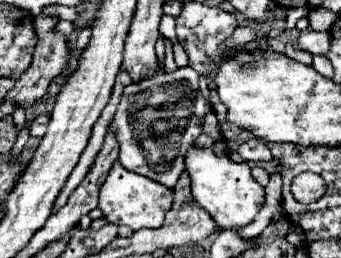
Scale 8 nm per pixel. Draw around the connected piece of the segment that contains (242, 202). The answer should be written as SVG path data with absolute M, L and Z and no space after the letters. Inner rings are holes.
M190 147L186 153L186 171L192 179L194 201L210 213L220 229L238 231L254 221L264 207L264 187L250 175L246 163L234 163L228 157L216 157L212 149Z

